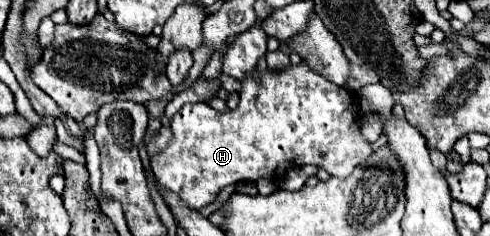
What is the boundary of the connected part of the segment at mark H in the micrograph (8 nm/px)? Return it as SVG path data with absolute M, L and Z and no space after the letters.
M305 61L281 71L251 71L241 79L239 97L241 101L237 109L225 113L219 113L203 103L185 105L171 121L173 137L169 145L151 157L151 171L155 179L165 189L177 193L191 209L199 211L201 207L213 203L227 185L237 185L243 181L255 183L261 177L279 181L285 171L295 165L317 165L335 177L349 177L353 169L373 153L371 143L357 127L355 113L359 111L359 103L355 93L333 85L333 81L327 81L321 73L309 69Z

